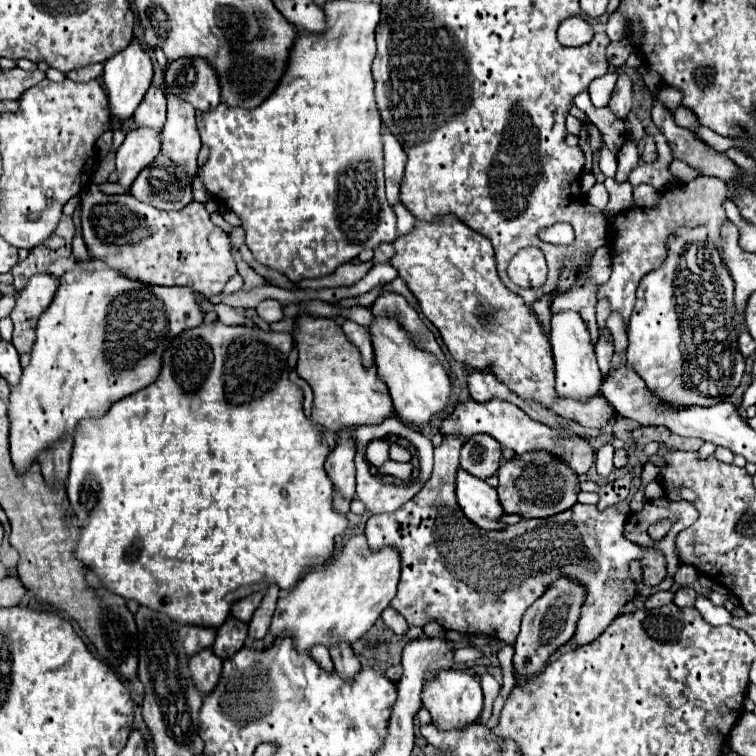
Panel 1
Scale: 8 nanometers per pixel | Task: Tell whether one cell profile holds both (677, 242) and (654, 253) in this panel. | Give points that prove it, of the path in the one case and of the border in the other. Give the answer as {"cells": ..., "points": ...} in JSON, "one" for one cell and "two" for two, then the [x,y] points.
{"cells":"two","points":[[643,279],[650,271],[657,269],[664,262],[667,255],[666,241],[672,233],[685,226],[700,226]]}

